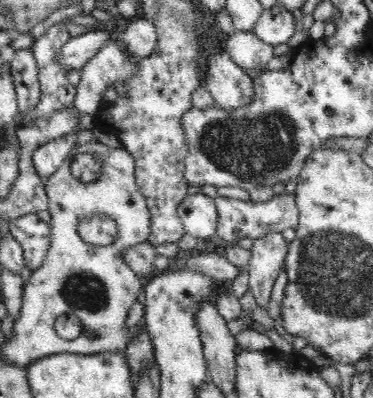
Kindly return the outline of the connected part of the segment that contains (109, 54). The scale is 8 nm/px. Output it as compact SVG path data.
M110 39L104 45L100 53L92 57L86 65L81 69L81 80L77 85L77 94L75 95L75 102L73 105L77 108L79 113L93 113L101 106L102 97L108 86L112 86L116 81L124 82L135 72L138 67L137 61L131 63L127 60L125 53L120 50L120 47L113 43Z

